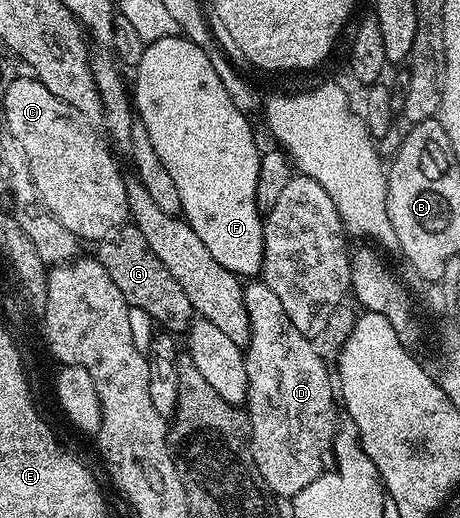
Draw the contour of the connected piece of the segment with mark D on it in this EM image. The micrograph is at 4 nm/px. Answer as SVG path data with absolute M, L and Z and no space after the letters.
M251 279L243 287L242 293L250 323L250 340L244 349L248 370L248 394L244 411L250 418L252 458L256 462L256 470L260 470L260 478L264 478L266 488L271 494L275 497L293 498L300 494L300 490L304 490L304 486L320 478L331 463L334 435L338 433L340 419L336 384L332 379L331 369L330 372L326 369L321 354L314 349L315 341L296 330L284 312L283 303L276 298L275 291L270 290L263 279Z

